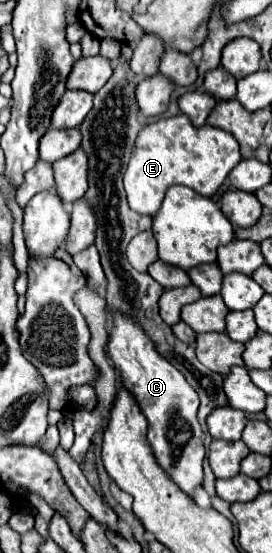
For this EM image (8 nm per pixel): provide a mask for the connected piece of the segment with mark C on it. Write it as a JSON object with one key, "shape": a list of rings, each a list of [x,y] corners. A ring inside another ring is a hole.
{"shape":[[[122,312],[112,314],[114,326],[106,344],[106,352],[120,372],[124,388],[136,398],[142,414],[148,420],[148,440],[152,444],[158,464],[168,472],[168,476],[192,496],[194,488],[202,484],[202,428],[196,420],[198,394],[186,382],[186,378],[168,360],[156,352],[156,344],[148,340],[148,334],[130,316]]]}

